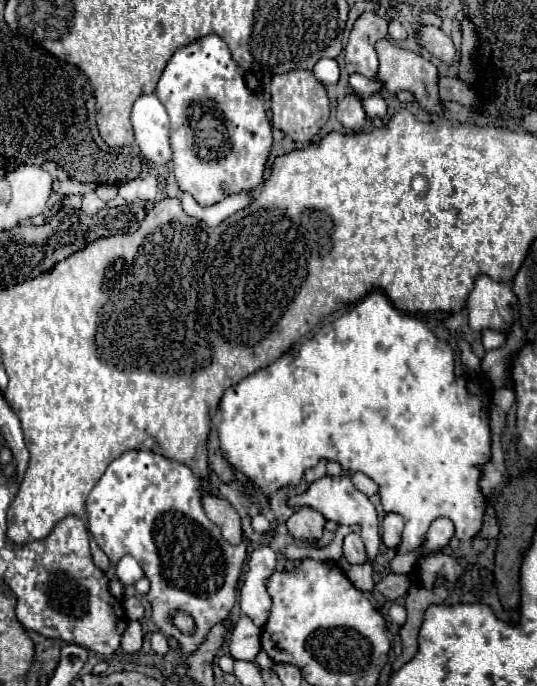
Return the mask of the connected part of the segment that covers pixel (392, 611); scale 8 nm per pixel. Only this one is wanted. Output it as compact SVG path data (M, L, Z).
M393 604L393 606L389 608L389 618L391 618L397 626L403 626L405 620L407 620L407 612L405 612L405 608L403 608L401 604Z

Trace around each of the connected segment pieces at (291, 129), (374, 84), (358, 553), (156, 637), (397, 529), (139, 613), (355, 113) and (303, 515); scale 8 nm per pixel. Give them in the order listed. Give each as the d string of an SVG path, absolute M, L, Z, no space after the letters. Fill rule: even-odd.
M293 70L289 74L273 76L271 82L271 118L273 126L283 130L295 142L311 142L325 124L325 104L327 92L319 80L315 80L309 70Z
M353 74L353 76L349 76L349 86L353 88L355 94L359 94L359 96L363 96L363 98L373 96L373 94L377 94L377 92L381 90L381 86L379 86L379 82L377 82L375 78L369 80L369 78L361 76L361 74Z
M351 532L345 536L345 542L343 542L343 556L349 564L365 564L365 558L367 558L367 552L365 552L365 544L361 542L359 534Z
M155 632L155 634L151 636L151 648L153 648L153 652L157 652L157 654L167 654L167 650L169 650L167 636L161 634L161 632Z
M387 514L381 524L383 544L395 550L401 544L401 534L403 534L403 518L399 514Z
M129 596L125 602L123 602L123 606L125 606L125 610L127 610L127 616L129 616L129 620L141 620L143 618L143 604L139 602L139 598L135 598L135 596Z
M349 94L341 102L341 106L339 106L339 120L345 126L345 130L349 130L349 132L357 132L357 130L363 128L363 124L365 124L365 110L363 110L361 102L353 94Z
M309 506L299 508L287 520L287 528L289 528L291 536L297 538L297 540L317 540L317 538L321 538L323 526L325 526L325 518Z

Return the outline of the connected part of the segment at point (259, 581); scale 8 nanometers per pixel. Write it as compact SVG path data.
M257 546L247 558L247 568L241 578L239 606L259 628L265 624L271 608L271 598L265 590L265 578L275 570L277 554L269 546Z

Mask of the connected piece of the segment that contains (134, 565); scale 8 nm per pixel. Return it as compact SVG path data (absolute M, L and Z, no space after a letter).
M123 556L115 566L115 578L125 586L131 586L143 578L143 570L133 556Z

